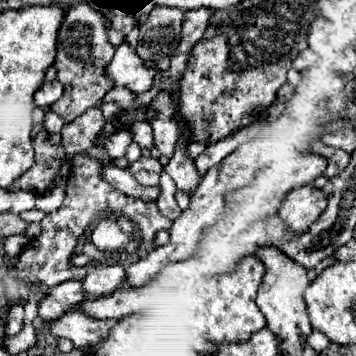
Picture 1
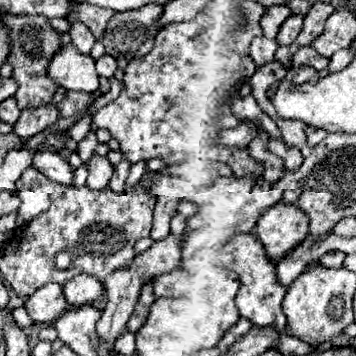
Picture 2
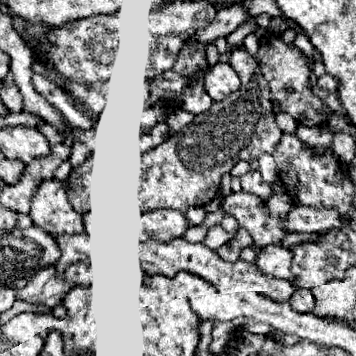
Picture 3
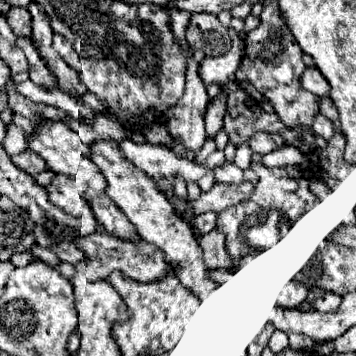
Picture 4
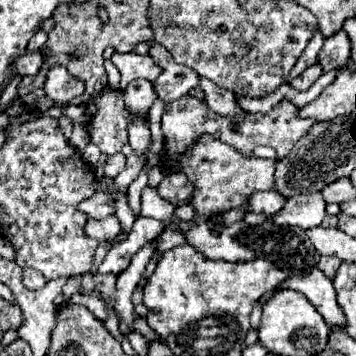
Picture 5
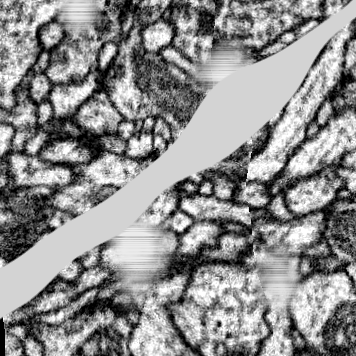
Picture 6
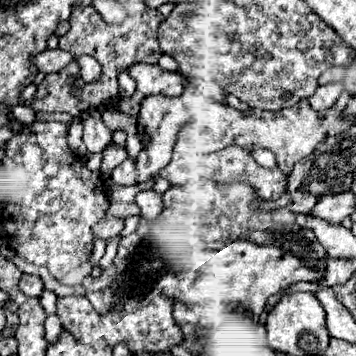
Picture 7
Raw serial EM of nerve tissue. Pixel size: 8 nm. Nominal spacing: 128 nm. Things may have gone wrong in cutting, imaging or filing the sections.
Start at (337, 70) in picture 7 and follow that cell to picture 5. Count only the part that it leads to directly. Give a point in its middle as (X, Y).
(312, 55)

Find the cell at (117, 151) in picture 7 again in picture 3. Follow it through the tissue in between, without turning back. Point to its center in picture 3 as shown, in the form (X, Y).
(188, 171)

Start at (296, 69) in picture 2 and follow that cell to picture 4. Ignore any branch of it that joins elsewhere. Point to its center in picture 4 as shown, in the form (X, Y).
(11, 55)

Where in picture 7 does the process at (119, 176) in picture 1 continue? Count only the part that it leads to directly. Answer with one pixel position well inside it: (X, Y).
(306, 203)

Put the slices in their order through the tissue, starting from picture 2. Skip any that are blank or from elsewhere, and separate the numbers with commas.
2, 1, 4, 6, 3, 5, 7

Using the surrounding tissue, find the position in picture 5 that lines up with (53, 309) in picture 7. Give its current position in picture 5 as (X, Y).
(60, 306)

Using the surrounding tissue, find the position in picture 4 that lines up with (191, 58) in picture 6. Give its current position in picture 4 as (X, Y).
(168, 94)

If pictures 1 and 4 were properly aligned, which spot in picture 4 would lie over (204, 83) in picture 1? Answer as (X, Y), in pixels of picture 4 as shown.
(162, 81)

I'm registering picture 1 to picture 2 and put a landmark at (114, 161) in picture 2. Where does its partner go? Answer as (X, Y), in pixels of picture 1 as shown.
(158, 159)

